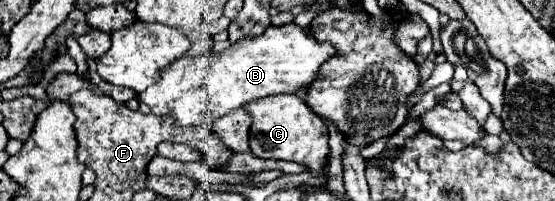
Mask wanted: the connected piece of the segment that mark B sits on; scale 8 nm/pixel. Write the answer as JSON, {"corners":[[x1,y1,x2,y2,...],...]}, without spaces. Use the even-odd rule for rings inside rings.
{"corners":[[294,22,284,26,268,26,268,30,262,36,240,40,220,54,206,54,200,58,178,58,176,62,172,62,172,66,166,66,160,72,160,80,148,86,138,98,144,104,148,104,148,108,156,116,170,114,172,118,176,118,176,122,180,122,180,126,212,126,230,110,240,108,252,100,266,98,270,94,294,94,296,90,310,86,320,78,320,66,332,56,336,56,336,48,330,42,316,42,306,28,300,28]]}

